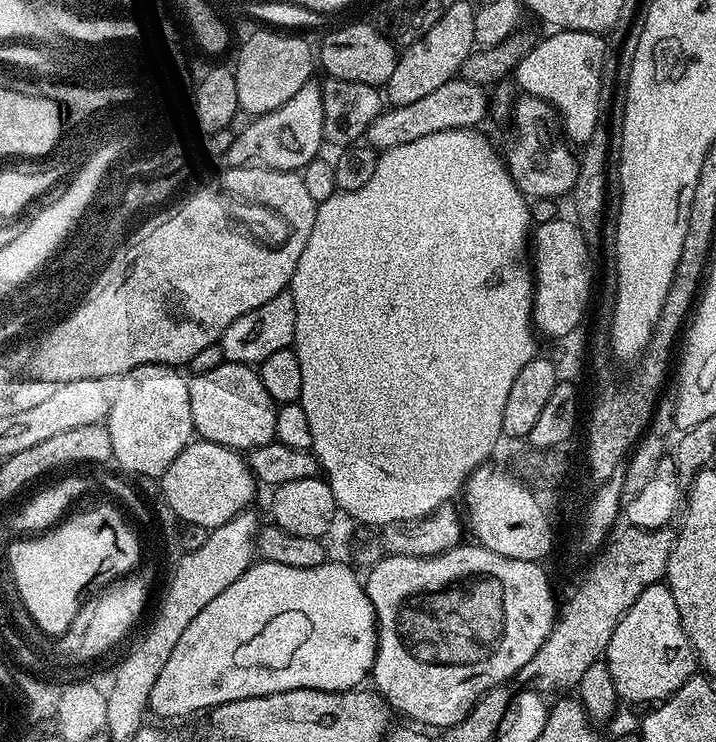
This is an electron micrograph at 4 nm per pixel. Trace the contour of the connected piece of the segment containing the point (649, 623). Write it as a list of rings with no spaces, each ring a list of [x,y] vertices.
[[[661,582],[642,590],[630,606],[630,610],[618,622],[614,630],[614,638],[610,638],[610,646],[606,653],[606,663],[610,670],[610,678],[614,678],[617,697],[621,701],[629,700],[632,704],[655,705],[663,702],[691,680],[698,668],[696,653],[688,641],[686,630],[682,626],[682,618],[678,618],[678,605],[674,602],[674,594],[670,594],[667,583]]]

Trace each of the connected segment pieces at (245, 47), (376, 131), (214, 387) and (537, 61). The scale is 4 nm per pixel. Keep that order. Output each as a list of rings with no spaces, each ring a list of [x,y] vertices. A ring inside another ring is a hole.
[[[262,30],[255,38],[239,45],[240,57],[236,60],[234,73],[237,82],[237,102],[241,113],[249,112],[255,118],[282,108],[294,94],[313,79],[314,48],[300,34],[285,34],[280,30]]]
[[[457,78],[446,82],[446,86],[438,86],[438,90],[426,94],[426,98],[418,98],[418,102],[410,102],[406,106],[392,106],[381,111],[379,118],[368,127],[366,140],[377,150],[402,146],[426,134],[438,134],[442,130],[476,128],[483,122],[484,116],[486,120],[489,112],[489,93],[481,85]]]
[[[226,362],[206,374],[188,380],[190,414],[193,415],[195,435],[218,446],[251,450],[276,440],[277,405],[266,394],[259,371],[250,364]]]
[[[552,30],[545,40],[537,39],[528,53],[518,62],[514,81],[521,93],[545,100],[558,113],[562,132],[573,145],[583,146],[601,123],[596,120],[596,76],[600,76],[600,66],[607,52],[607,43],[603,35],[578,30]]]

